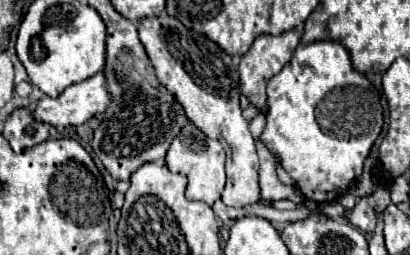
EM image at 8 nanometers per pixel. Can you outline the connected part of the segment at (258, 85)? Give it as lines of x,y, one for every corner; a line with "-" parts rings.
297,30
283,32
279,36
259,36
253,42
253,46
249,48
249,52
241,58
241,62
239,62
239,88
259,112
263,112
265,104
267,104
267,94
265,94
267,82
271,80
271,76
275,76
291,60
299,40
301,40
301,34

